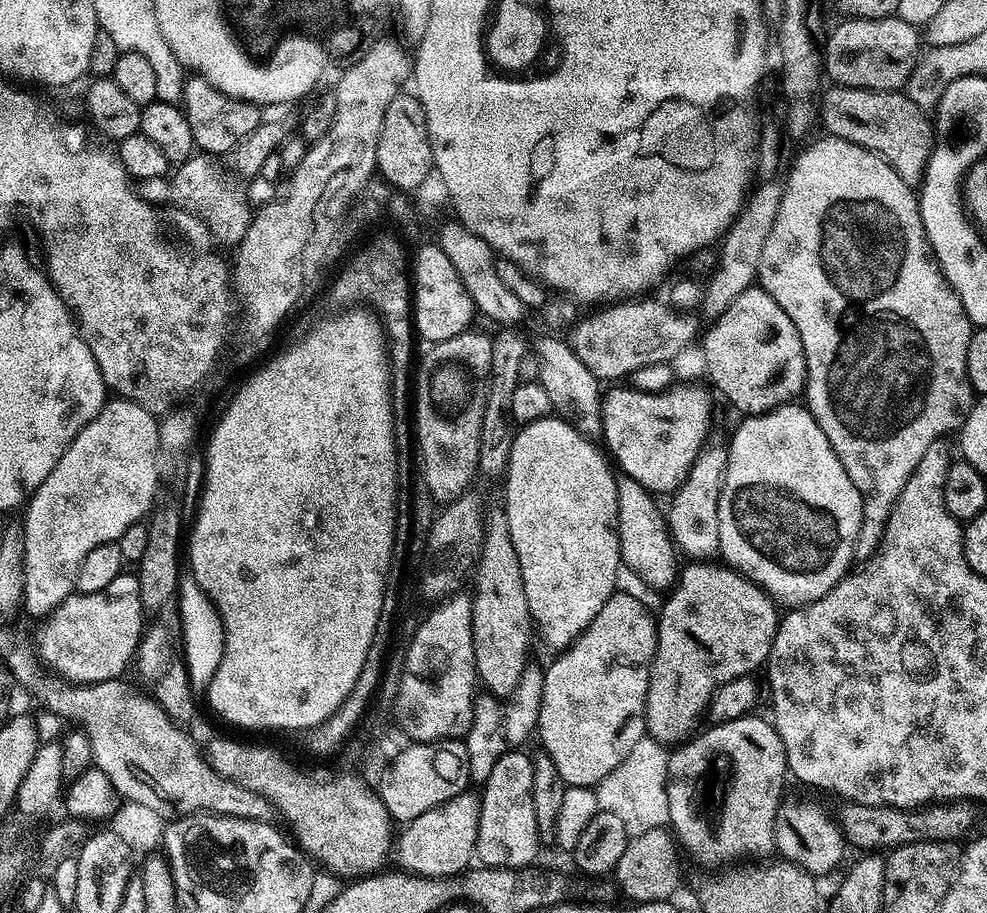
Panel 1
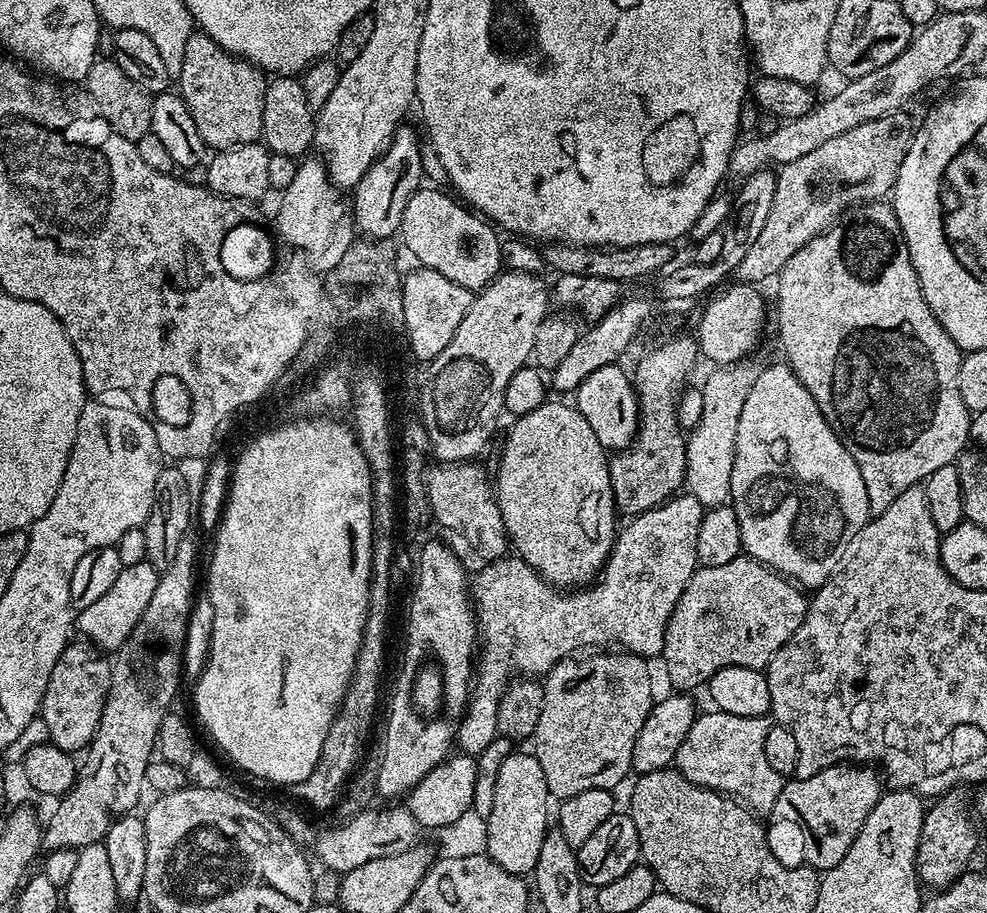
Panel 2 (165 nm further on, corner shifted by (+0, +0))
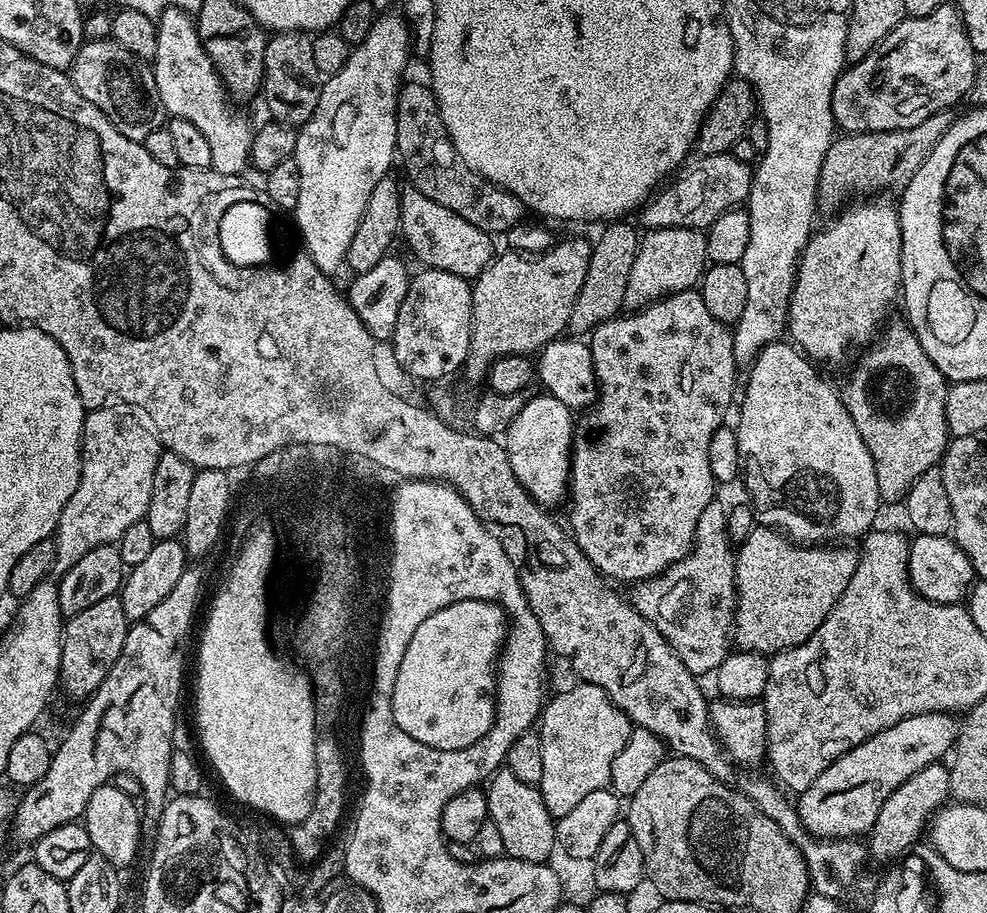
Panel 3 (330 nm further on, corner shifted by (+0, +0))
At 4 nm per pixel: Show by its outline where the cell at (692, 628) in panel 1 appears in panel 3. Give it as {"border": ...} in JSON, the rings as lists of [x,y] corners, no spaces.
{"border":[[[756,526],[753,529],[753,532],[741,544],[739,541],[736,552],[736,614],[732,625],[731,639],[739,651],[758,652],[768,658],[775,653],[784,652],[787,648],[793,648],[802,642],[806,642],[818,630],[818,626],[822,626],[822,622],[826,622],[830,610],[834,610],[838,598],[842,598],[842,590],[846,590],[846,586],[850,586],[850,578],[854,578],[854,570],[858,570],[860,554],[855,547],[852,549],[852,546],[805,546],[797,544],[795,540],[789,540],[783,532],[778,532],[775,528]]]}

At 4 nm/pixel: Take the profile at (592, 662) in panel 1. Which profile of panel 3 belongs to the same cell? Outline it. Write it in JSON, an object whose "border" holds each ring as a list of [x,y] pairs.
{"border":[[[576,682],[569,692],[560,692],[545,703],[538,721],[542,742],[542,802],[553,818],[570,814],[586,794],[610,785],[610,766],[626,746],[633,723],[612,699],[593,684]]]}

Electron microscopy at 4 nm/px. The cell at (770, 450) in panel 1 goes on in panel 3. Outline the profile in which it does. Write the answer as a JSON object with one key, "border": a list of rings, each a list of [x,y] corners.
{"border":[[[777,342],[766,346],[756,355],[747,369],[748,385],[745,388],[743,385],[742,388],[744,401],[740,404],[740,421],[734,424],[742,481],[744,480],[744,488],[748,491],[753,506],[756,507],[755,523],[765,528],[775,528],[776,531],[783,532],[789,540],[795,540],[797,544],[805,546],[824,546],[829,542],[852,542],[855,536],[863,537],[873,527],[875,514],[882,505],[878,490],[878,474],[874,474],[876,465],[874,458],[870,458],[870,450],[866,450],[866,442],[862,442],[862,434],[858,434],[858,426],[854,426],[854,420],[850,418],[843,400],[840,399],[839,391],[835,387],[832,389],[816,371],[818,371],[817,365],[791,343]]]}

